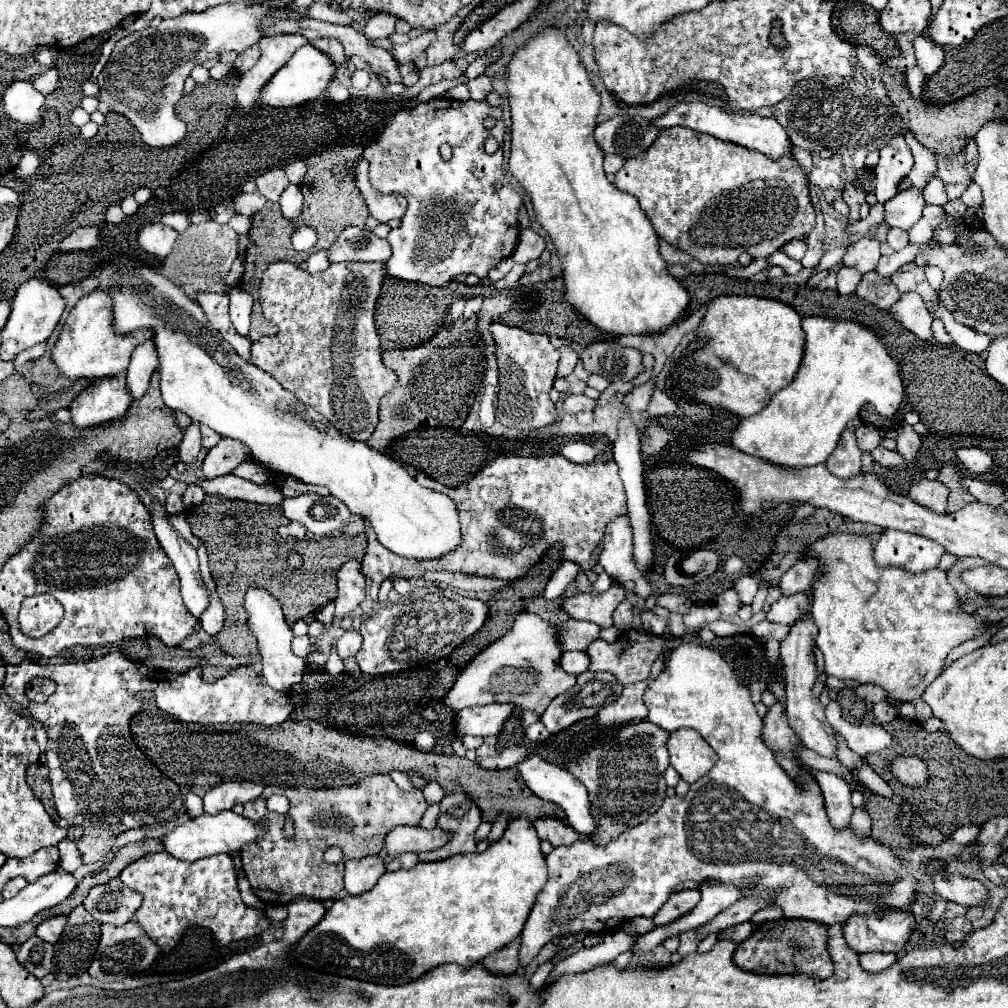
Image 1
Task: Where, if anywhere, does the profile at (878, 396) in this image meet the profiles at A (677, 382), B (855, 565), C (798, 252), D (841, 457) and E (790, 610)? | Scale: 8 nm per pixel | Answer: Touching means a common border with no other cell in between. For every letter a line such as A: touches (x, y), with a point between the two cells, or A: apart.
A: touches (793, 378)
B: apart
C: apart
D: touches (837, 445)
E: apart

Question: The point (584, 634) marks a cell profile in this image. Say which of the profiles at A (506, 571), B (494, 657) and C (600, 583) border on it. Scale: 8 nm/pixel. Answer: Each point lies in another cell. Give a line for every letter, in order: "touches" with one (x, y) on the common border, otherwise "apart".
A: apart
B: touches (560, 637)
C: apart

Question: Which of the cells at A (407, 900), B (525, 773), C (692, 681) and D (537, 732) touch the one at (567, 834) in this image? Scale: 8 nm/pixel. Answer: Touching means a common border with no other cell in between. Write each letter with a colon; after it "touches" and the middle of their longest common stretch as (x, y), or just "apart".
A: touches (536, 831)
B: touches (573, 827)
C: touches (570, 843)
D: apart

